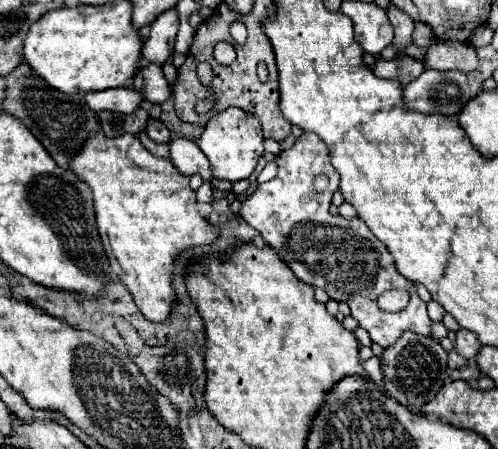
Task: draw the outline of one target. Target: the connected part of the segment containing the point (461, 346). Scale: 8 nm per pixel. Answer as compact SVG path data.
M463 328L457 332L457 346L455 346L457 354L461 354L465 358L473 358L473 356L477 356L479 348L481 348L481 344L473 332L463 330Z

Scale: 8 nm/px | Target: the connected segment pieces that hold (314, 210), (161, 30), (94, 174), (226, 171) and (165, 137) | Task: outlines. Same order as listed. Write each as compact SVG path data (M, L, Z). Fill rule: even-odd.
M305 132L293 148L281 152L277 164L279 174L273 180L259 184L257 190L243 202L243 220L253 226L261 238L289 264L299 280L323 288L333 300L345 300L351 308L351 316L369 332L375 344L389 348L397 342L401 332L407 330L433 338L427 304L417 296L415 284L395 270L393 256L387 256L387 246L365 226L361 218L337 220L337 216L329 212L331 196L339 188L339 174L331 164L329 150L323 140L311 132ZM319 174L329 178L325 192L317 192L313 188L313 180ZM393 288L407 290L411 300L405 310L387 314L379 310L377 298L385 290Z
M171 8L151 24L151 36L143 46L143 58L155 64L165 64L173 54L177 30L179 14L175 8Z
M103 132L93 134L85 142L83 150L71 160L69 168L83 182L87 182L95 194L97 228L99 228L111 270L123 280L127 290L133 294L137 308L149 322L165 322L171 316L173 304L177 302L177 292L171 282L175 260L183 250L193 246L213 244L219 238L219 228L209 224L197 212L195 192L189 188L189 176L181 174L171 160L157 158L151 152L147 152L137 136L107 138Z
M227 108L219 114L215 114L207 126L201 138L197 140L203 154L209 158L213 166L215 178L225 178L229 182L237 182L243 178L249 178L251 172L257 166L257 160L263 156L263 134L261 134L261 122L251 112L245 112L241 108Z
M149 120L145 132L147 132L147 136L149 136L153 142L169 142L169 140L171 140L169 130L167 130L165 124L159 122L159 120Z

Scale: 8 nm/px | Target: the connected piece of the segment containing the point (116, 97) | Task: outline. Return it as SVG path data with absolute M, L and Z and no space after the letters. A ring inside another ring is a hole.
M121 86L121 88L101 90L101 92L89 92L85 94L85 100L95 112L111 110L111 112L121 112L121 114L131 114L141 106L145 96L133 88Z

